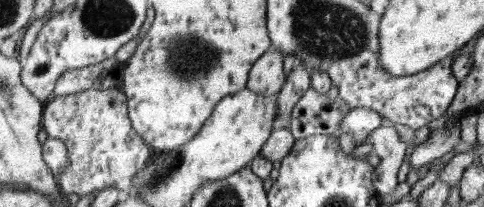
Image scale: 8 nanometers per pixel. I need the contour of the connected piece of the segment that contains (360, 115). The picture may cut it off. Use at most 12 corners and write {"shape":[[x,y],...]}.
{"shape":[[351,108],[342,118],[340,133],[362,144],[384,118],[368,108]]}

